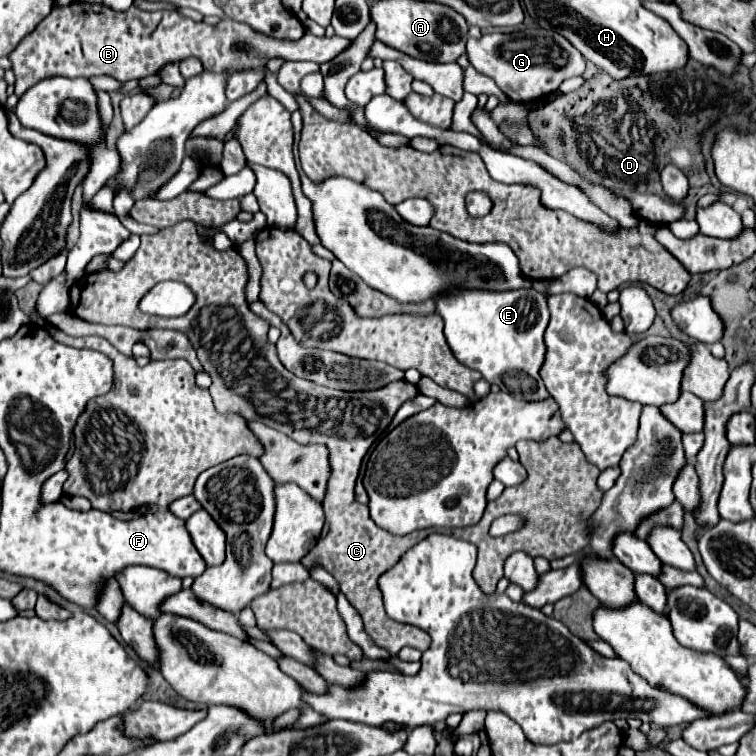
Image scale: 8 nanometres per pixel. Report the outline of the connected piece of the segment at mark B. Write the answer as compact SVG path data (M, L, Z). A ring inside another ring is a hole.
M75 1L67 7L53 7L51 15L47 15L47 19L43 19L39 27L9 55L17 77L15 95L21 97L29 87L47 77L91 79L95 75L109 75L125 83L129 79L155 75L163 65L177 63L187 57L197 57L203 63L203 69L213 73L235 71L235 67L263 67L273 57L281 57L283 61L315 61L321 65L335 59L353 43L339 35L315 37L311 33L305 33L297 41L281 41L253 31L247 23L223 19L219 25L211 27L207 23L195 23L177 11L153 11L147 13L147 19L141 17L143 11L135 5L123 13L83 1ZM231 47L249 49L235 49L237 57L233 61Z

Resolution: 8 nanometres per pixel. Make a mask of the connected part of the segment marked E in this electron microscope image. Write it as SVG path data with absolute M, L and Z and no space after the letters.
M459 289L443 291L437 299L437 313L445 321L445 339L453 351L453 355L467 367L477 369L491 385L497 385L501 391L509 391L515 399L539 401L547 399L547 389L543 387L543 379L539 375L539 367L543 365L545 343L543 333L549 323L547 297L535 289L509 289L509 291L483 291L483 289Z

